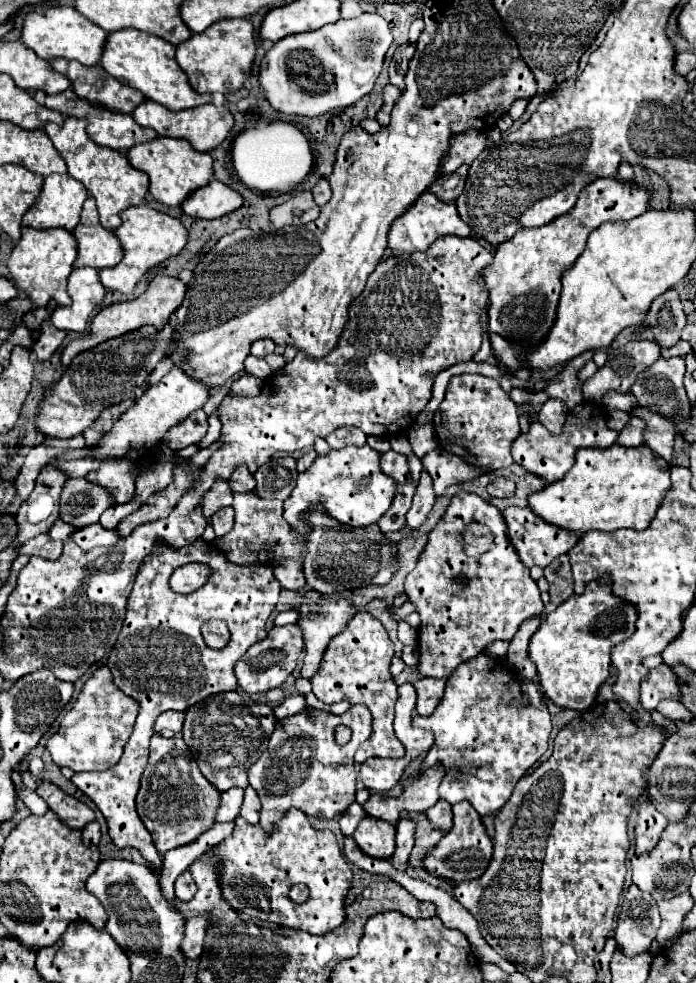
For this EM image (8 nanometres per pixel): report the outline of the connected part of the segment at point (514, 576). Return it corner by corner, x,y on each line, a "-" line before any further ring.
496,507
492,509
494,549
486,551
478,559
472,559
464,551
462,529
456,529
460,523
444,515
442,521
430,531
424,553
404,581
408,601
416,607
422,619
418,627
416,665
422,677
448,679
460,663
476,657
484,645
496,639
510,641
522,621
544,611
536,581
530,577
528,567
520,565
516,551
512,551
500,511

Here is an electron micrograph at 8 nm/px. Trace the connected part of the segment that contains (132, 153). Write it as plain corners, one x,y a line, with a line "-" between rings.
156,137
148,143
134,145
126,151
126,157
134,169
144,171
150,177
150,193
158,203
168,207
180,205
184,197
192,191
204,187
212,179
212,157
208,153
196,151
188,145
186,139
172,139
172,137

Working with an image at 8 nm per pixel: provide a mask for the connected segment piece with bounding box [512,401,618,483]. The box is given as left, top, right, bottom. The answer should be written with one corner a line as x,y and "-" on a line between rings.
584,401
574,411
568,413
564,431
560,435
550,435
542,427
542,423
532,423
528,433
520,435
512,443
512,457
526,471
540,475
542,479
546,479
546,483
552,483
552,481
558,481
560,477
564,477
572,469
574,455
578,449
582,449
582,447
604,449
604,447
610,447
612,443
616,443
616,437
618,437
618,433
606,427
606,413
596,403

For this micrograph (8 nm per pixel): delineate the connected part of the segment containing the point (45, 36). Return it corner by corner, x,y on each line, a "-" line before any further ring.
36,7
34,11
26,13
22,25
22,43
46,61
64,57
68,61
80,61
82,65
98,65
106,35
108,33
102,27
88,21
74,7

